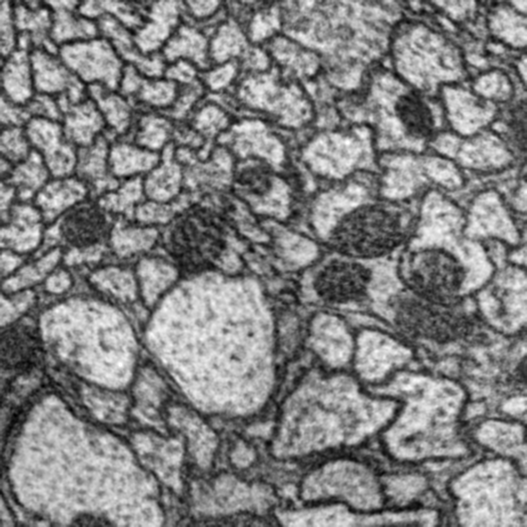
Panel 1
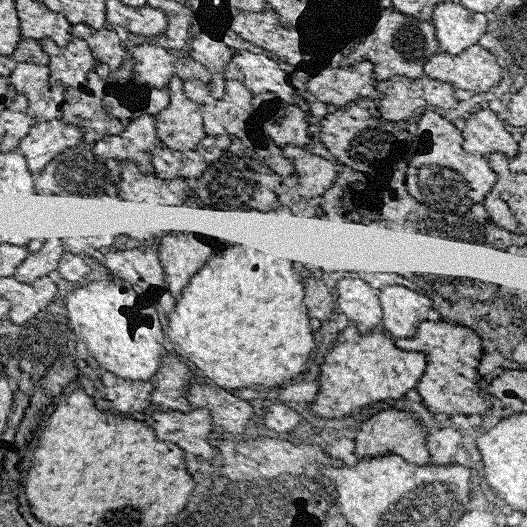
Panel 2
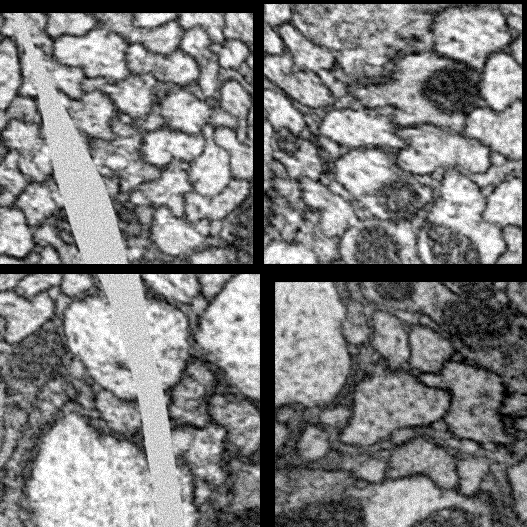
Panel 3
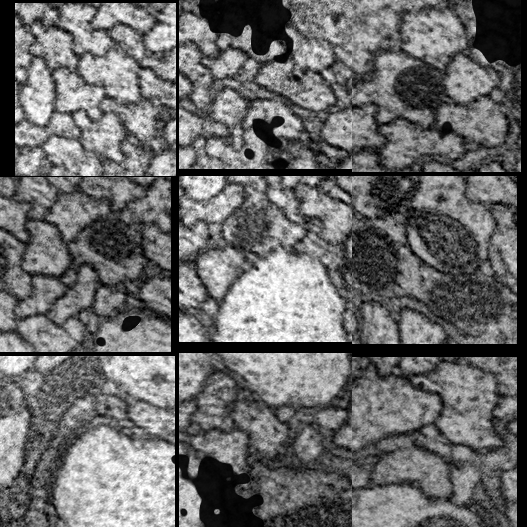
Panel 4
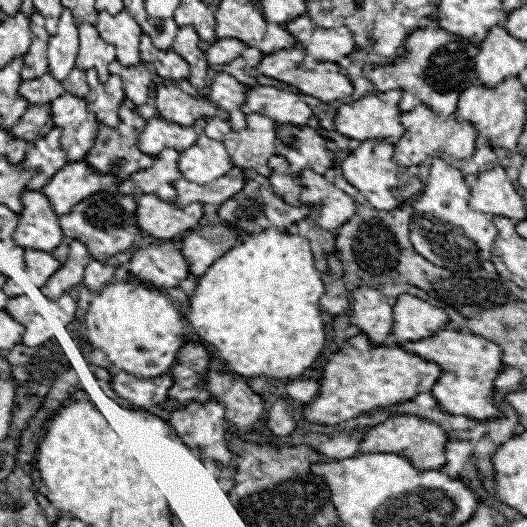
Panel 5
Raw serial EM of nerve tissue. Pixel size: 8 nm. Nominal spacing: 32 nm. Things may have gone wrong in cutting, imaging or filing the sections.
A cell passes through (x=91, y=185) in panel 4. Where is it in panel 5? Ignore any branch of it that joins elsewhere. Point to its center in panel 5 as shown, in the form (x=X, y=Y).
(x=115, y=151)

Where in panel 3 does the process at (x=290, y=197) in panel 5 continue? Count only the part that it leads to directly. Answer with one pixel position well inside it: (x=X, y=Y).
(x=291, y=189)

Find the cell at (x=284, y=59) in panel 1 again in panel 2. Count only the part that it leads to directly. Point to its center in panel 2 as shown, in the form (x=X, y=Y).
(x=292, y=12)

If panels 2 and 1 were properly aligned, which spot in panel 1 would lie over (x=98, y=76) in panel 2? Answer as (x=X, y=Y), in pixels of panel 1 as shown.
(x=104, y=138)

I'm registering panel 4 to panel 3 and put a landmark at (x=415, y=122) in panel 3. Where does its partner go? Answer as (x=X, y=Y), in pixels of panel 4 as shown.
(x=395, y=119)

